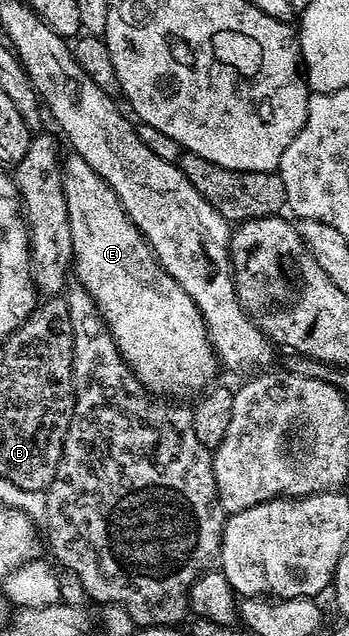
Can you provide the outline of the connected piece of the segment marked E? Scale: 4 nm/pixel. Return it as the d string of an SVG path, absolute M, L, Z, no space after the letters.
M72 152L67 155L62 162L62 171L70 239L74 245L72 270L77 283L92 296L96 308L114 336L120 356L129 364L130 371L137 376L145 390L155 396L193 395L205 390L215 381L214 373L220 370L220 363L210 337L204 332L205 324L200 316L200 308L194 307L192 296L188 296L188 292L184 292L184 288L180 288L180 284L176 284L176 280L170 278L165 268L158 263L144 236L139 234L136 224L132 224L132 220L125 214L116 192L112 192L112 188L84 159Z

